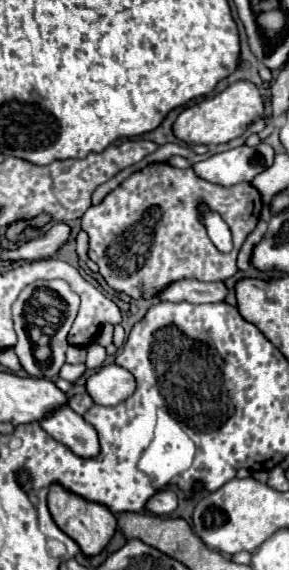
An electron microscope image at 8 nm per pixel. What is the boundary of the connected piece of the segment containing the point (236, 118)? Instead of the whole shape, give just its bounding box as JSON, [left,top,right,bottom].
[173,81,263,145]

